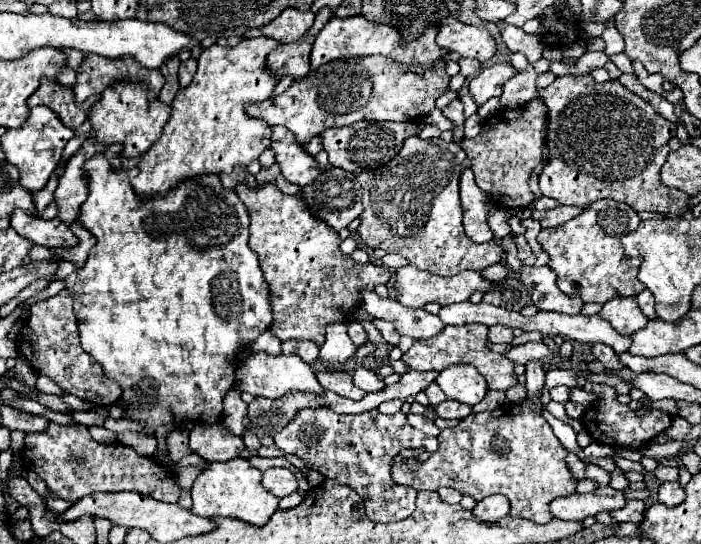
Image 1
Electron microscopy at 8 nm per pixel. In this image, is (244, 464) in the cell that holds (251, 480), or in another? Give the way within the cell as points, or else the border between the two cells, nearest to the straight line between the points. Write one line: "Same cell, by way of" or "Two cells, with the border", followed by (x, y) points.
Same cell, by way of (242, 474)

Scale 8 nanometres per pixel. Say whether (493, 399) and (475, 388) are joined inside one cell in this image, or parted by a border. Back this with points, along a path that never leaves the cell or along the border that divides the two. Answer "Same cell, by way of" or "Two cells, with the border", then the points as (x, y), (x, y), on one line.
Two cells, with the border (472, 406), (480, 404), (484, 400), (484, 397), (486, 397), (486, 393), (489, 390)

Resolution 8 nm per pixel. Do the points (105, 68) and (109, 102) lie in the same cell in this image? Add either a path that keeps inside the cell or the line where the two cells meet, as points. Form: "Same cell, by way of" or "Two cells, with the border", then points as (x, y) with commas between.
Two cells, with the border (100, 96), (106, 87), (114, 85), (118, 81), (130, 80), (148, 84), (149, 98), (151, 100), (157, 98)

